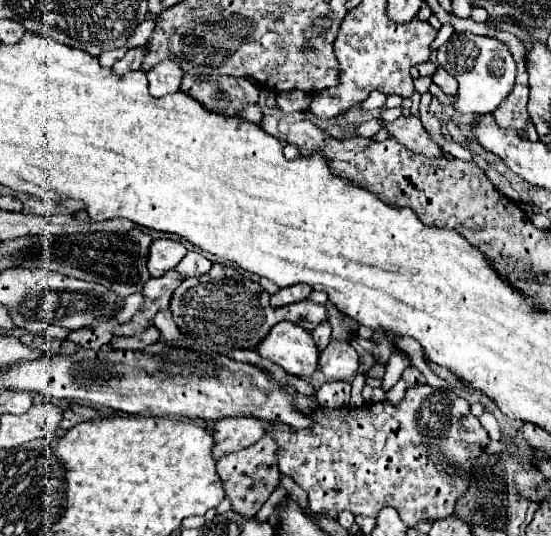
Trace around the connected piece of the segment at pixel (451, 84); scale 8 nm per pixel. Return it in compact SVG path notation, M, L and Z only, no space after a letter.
M438 66L438 70L434 72L432 82L434 82L446 96L454 96L454 94L456 94L456 80L454 80L448 72L444 72L440 66Z

